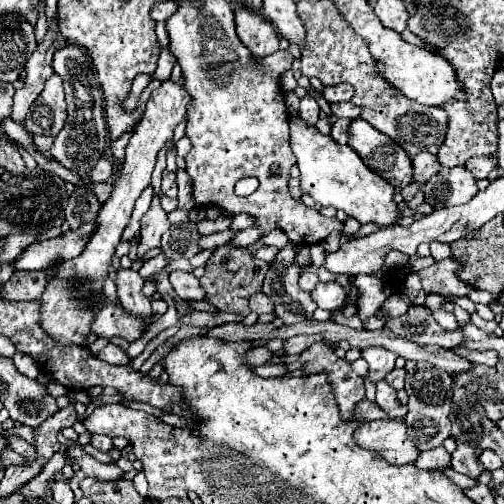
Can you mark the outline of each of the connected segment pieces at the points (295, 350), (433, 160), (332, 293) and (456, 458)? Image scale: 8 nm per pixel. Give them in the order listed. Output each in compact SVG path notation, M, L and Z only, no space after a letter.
M297 335L297 337L291 337L291 339L287 339L285 341L285 353L287 355L301 355L307 347L311 347L313 343L317 343L317 341L325 341L321 335L317 337L317 335Z
M421 151L419 155L415 155L411 159L413 163L413 181L421 183L421 181L429 181L437 171L439 171L439 161L435 155L427 153L427 151Z
M329 281L329 283L317 283L317 287L311 291L311 297L319 305L319 309L333 311L343 305L343 301L347 299L347 291L337 281Z
M457 441L457 449L451 455L451 467L471 479L477 479L485 469L483 463L479 461L479 455L481 455L481 451L477 447Z

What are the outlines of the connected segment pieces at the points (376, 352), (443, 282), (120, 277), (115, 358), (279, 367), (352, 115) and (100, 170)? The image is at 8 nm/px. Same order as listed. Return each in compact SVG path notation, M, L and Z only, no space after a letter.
M367 347L361 351L361 357L369 363L369 381L381 381L393 367L397 355L385 347Z
M453 257L433 263L431 267L419 273L423 289L427 293L439 293L439 295L467 295L471 287L457 277L457 269L459 263Z
M117 269L117 295L121 305L125 307L125 311L131 311L133 315L143 315L145 319L151 319L153 311L151 311L151 301L143 295L143 277L133 271L133 269Z
M107 343L99 353L95 353L95 357L97 357L97 359L103 359L103 361L107 361L107 363L111 363L111 365L127 365L127 363L129 363L127 353L121 351L121 349L119 349L117 345L113 345L113 343Z
M283 361L279 363L271 363L271 365L263 365L263 367L255 367L253 369L259 377L285 377L289 373L287 365Z
M333 103L331 113L337 117L347 117L347 119L357 119L361 115L359 107L355 107L353 103Z
M99 159L97 165L95 165L95 167L91 169L91 173L89 173L89 179L93 179L95 183L103 183L103 181L109 179L111 171L113 171L111 163L109 163L107 159Z

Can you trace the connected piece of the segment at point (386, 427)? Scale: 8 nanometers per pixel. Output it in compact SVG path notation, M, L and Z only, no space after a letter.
M369 421L355 431L355 441L371 451L381 453L391 465L415 463L419 451L407 437L407 429L397 421Z

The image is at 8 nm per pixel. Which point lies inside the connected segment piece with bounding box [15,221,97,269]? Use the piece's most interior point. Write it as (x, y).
(71, 244)

